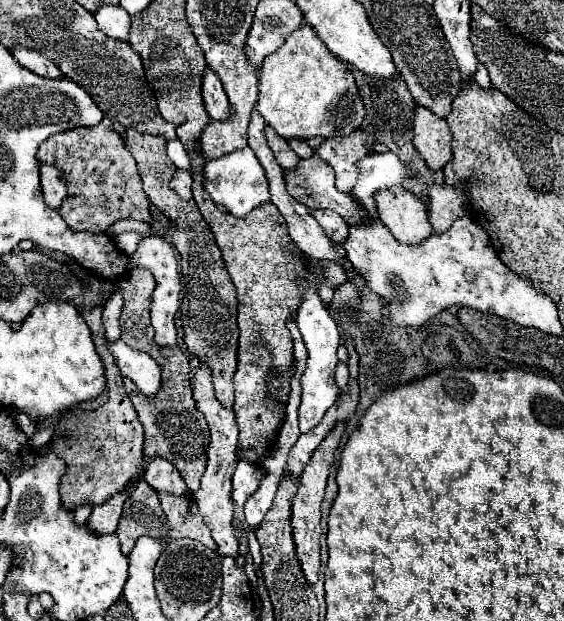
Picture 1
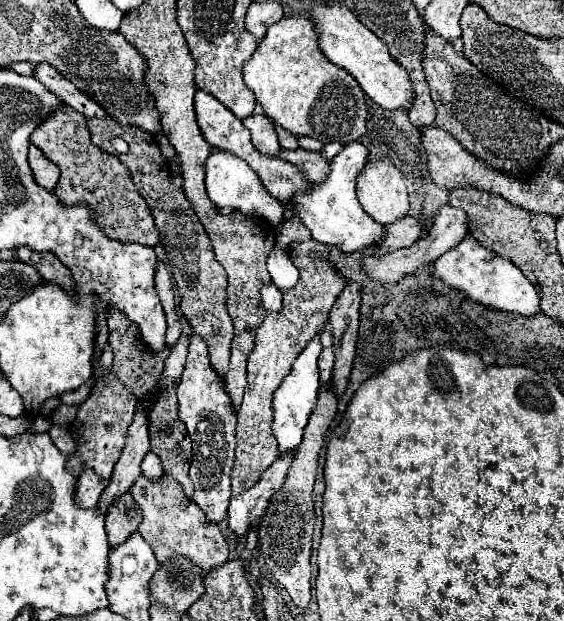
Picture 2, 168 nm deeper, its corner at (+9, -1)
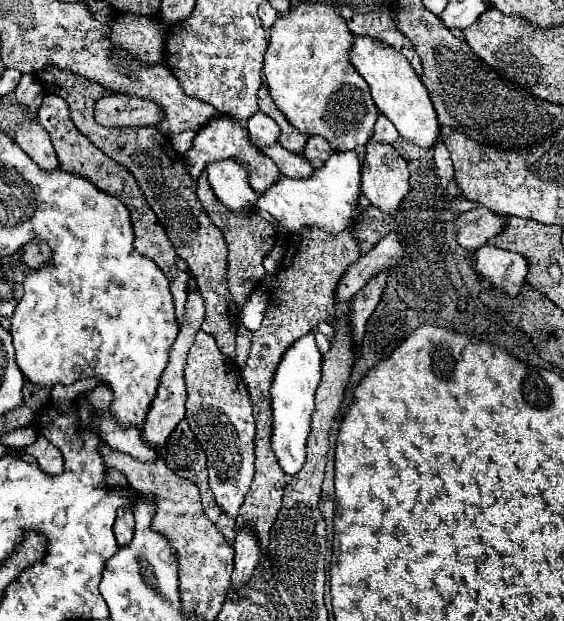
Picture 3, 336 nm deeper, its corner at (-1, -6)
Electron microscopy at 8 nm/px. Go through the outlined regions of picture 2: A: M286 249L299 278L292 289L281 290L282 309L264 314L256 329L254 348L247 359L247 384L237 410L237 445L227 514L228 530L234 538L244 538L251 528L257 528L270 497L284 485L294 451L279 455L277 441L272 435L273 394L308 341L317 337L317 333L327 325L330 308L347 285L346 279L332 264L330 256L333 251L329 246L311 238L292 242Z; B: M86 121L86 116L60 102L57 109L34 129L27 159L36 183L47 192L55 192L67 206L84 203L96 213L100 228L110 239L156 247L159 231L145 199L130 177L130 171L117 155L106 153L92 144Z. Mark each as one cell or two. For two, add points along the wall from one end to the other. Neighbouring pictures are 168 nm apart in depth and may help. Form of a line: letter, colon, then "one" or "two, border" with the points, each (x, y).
A: two, border (279, 455), (253, 485), (240, 494), (231, 496)
B: two, border (30, 142), (33, 142), (59, 170), (59, 176), (53, 188), (54, 191)

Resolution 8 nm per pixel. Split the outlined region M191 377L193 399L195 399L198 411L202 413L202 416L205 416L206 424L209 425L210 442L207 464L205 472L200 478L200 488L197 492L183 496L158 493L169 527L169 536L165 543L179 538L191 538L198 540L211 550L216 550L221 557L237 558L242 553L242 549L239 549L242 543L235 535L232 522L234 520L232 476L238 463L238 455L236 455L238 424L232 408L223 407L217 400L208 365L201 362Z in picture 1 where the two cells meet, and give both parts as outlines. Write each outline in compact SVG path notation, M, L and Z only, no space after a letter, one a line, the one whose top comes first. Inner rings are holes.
M201 362L200 366L191 374L191 386L193 399L195 399L198 411L205 416L206 424L209 425L210 442L207 453L207 464L204 474L200 478L200 488L192 493L192 500L197 503L199 513L203 515L205 525L209 527L211 536L216 544L216 551L221 557L232 556L237 558L242 549L241 541L235 535L233 526L233 499L232 499L232 476L238 463L236 455L238 445L238 424L232 408L223 407L214 394L213 383L208 365Z
M158 493L161 507L168 521L169 536L165 543L179 538L191 538L203 543L207 548L216 550L216 544L211 536L209 527L199 513L197 503L192 500L192 495L173 495Z

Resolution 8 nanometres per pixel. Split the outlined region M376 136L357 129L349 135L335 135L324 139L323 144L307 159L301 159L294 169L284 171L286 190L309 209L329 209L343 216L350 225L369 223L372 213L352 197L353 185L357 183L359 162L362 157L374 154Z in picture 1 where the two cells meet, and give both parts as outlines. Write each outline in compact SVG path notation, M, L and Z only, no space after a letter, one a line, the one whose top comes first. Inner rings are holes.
M357 129L349 135L335 135L324 139L315 151L336 176L336 188L342 193L352 195L353 185L357 183L359 162L362 157L374 154L376 136Z
M315 152L313 156L301 159L294 169L289 169L284 173L287 192L306 208L335 211L337 215L343 216L350 225L369 223L372 219L372 213L369 213L361 202L336 188L336 176L334 176L333 168L329 167L329 164L325 163L325 160L322 160Z

